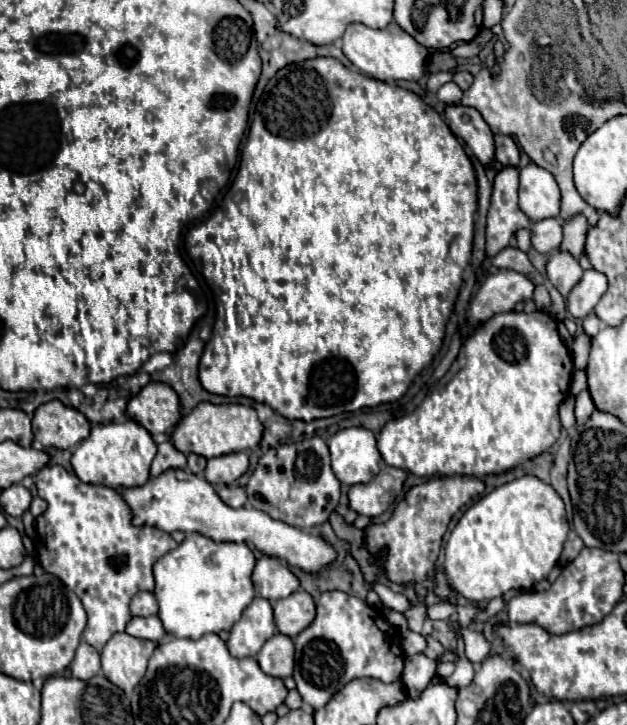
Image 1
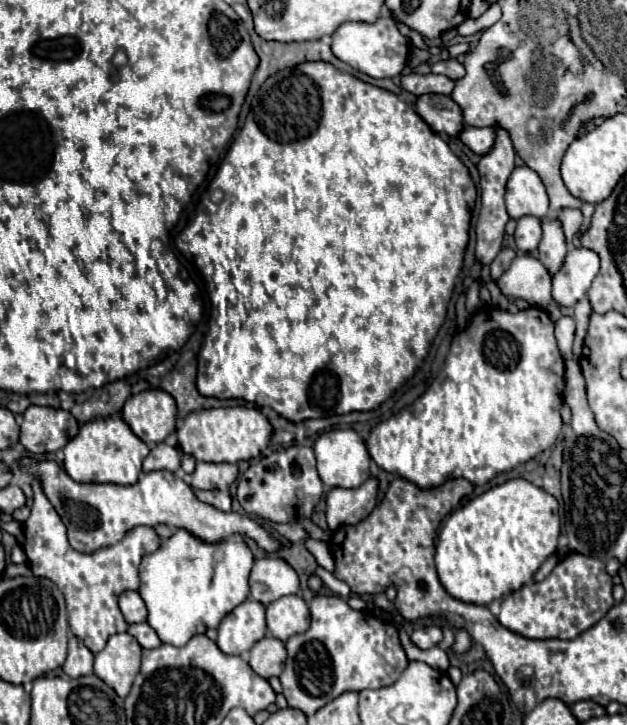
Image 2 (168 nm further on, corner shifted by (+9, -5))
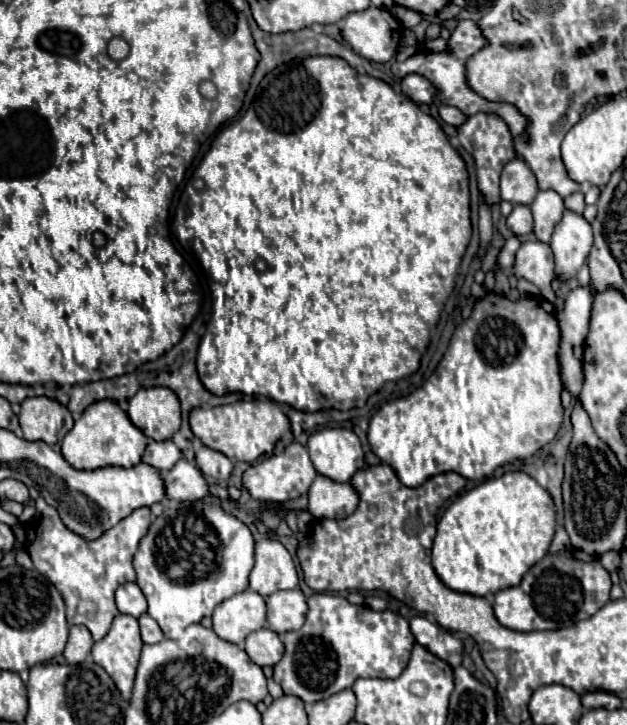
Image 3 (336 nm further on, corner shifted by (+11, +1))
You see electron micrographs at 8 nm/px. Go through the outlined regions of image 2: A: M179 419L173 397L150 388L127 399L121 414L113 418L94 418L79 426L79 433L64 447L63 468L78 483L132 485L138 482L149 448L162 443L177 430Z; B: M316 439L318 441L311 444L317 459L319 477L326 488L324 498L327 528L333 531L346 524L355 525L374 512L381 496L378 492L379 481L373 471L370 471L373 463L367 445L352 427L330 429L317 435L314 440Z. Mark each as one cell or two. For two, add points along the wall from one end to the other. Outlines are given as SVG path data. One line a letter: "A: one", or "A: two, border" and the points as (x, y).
A: two, border (119, 415), (129, 428), (149, 447)
B: two, border (373, 474), (356, 487), (337, 486), (326, 490)

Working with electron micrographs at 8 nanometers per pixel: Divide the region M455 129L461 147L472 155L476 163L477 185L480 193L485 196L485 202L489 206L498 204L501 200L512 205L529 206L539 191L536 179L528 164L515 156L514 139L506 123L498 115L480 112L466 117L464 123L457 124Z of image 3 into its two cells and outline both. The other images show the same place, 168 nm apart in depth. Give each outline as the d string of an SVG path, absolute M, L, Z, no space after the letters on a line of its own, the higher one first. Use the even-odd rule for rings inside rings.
M480 112L466 117L464 123L457 124L455 129L458 131L457 138L461 147L472 155L476 163L477 185L480 193L485 196L485 202L489 206L498 204L501 201L499 181L503 167L515 158L514 139L506 123L498 115Z
M519 156L504 165L499 188L501 200L512 205L529 206L539 191L530 167Z

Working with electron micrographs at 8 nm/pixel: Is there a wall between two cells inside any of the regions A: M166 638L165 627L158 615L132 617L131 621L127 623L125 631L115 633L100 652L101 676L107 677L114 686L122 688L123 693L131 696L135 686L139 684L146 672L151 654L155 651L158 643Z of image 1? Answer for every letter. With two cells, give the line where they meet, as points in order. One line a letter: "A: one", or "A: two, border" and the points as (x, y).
A: two, border (124, 632), (154, 640), (157, 643)

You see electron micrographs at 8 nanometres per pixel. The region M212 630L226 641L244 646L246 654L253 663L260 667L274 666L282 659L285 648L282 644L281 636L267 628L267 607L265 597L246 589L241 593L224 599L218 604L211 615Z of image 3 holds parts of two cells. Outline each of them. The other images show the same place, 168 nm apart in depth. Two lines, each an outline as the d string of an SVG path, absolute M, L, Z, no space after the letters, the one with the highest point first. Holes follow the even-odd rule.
M252 589L236 593L215 607L211 620L218 637L244 646L246 636L267 626L265 597Z
M267 626L246 636L244 648L249 659L262 668L276 665L285 652L281 636Z

